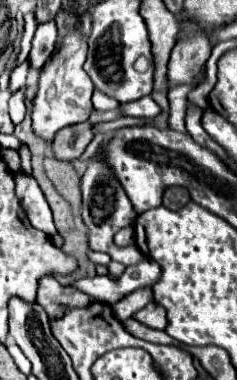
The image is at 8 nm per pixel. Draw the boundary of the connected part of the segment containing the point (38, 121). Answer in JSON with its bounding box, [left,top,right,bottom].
[32,24,94,142]

